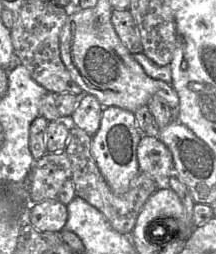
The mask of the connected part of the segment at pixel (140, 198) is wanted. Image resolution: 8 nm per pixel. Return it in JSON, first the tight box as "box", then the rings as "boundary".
{"box":[65,126,158,236],"boundary":[[[70,126],[69,140],[65,148],[72,167],[75,197],[81,197],[89,204],[97,208],[108,220],[114,230],[123,235],[130,236],[137,218],[147,200],[158,189],[158,183],[149,175],[139,172],[131,181],[127,192],[117,195],[112,192],[102,176],[92,155],[92,136],[84,130]]]}

